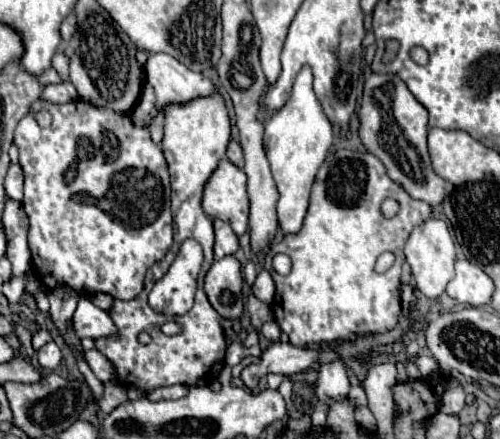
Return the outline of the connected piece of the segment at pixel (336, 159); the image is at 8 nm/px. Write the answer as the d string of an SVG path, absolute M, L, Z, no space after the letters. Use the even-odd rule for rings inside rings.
M338 150L334 154L328 154L316 174L302 230L298 234L284 236L278 244L272 244L264 262L264 268L276 282L276 296L270 308L282 332L290 336L290 344L330 344L334 340L352 340L356 334L392 330L398 324L400 316L400 266L404 262L402 246L412 228L422 224L430 214L432 206L424 204L422 200L412 200L412 196L408 196L408 192L404 192L404 188L400 188L400 184L396 184L384 172L384 164L380 164L380 160L376 160L376 156L372 156L370 152ZM386 198L394 198L400 204L398 214L392 218L386 218L380 210L380 204ZM386 250L394 252L396 262L386 274L378 276L374 272L374 262ZM278 252L288 254L292 260L292 272L288 276L280 276L272 268L272 258Z

